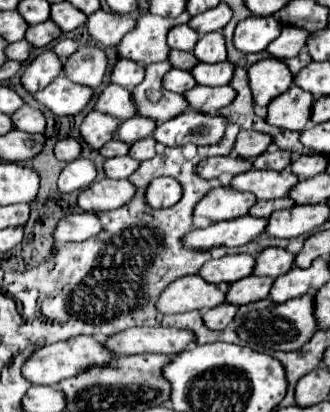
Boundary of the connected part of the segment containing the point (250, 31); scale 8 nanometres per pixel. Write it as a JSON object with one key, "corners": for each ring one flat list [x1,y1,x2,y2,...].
{"corners":[[249,16,241,20,233,34,233,46,239,52,261,52,281,32,281,24,273,16]]}

